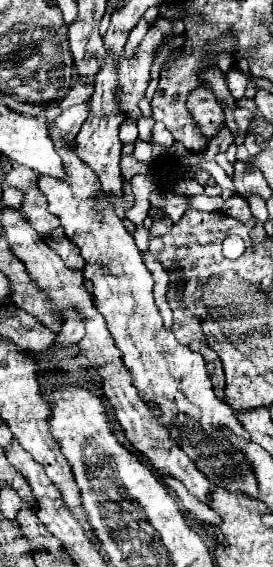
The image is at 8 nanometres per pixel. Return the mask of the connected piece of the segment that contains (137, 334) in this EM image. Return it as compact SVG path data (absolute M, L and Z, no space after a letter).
M88 102L64 110L54 122L46 122L54 148L62 158L64 178L38 174L38 188L48 200L48 212L60 218L66 236L80 248L86 262L82 272L86 280L92 280L94 304L106 318L108 330L124 354L124 364L132 372L136 388L140 388L144 400L162 410L162 422L168 424L172 438L184 446L184 452L188 456L196 456L194 462L204 460L204 456L208 456L208 448L216 444L218 432L214 430L218 426L228 426L244 438L250 436L240 428L234 410L228 408L224 400L216 398L204 368L204 358L188 346L182 346L174 334L164 328L160 310L152 296L152 274L144 266L132 234L116 216L112 198L104 196L100 180L92 168L76 156L76 136L86 118Z

